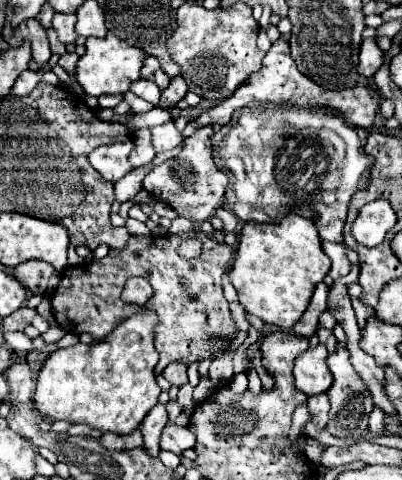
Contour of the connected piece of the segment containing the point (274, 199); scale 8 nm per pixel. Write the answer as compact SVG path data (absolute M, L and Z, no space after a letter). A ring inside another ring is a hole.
M327 129L277 131L271 135L271 139L263 139L263 145L249 149L249 153L243 157L245 177L229 187L233 195L227 197L225 207L233 211L241 221L255 223L279 223L283 215L299 213L301 217L311 219L319 231L323 229L321 231L323 241L343 243L343 227L351 195L369 187L369 171L373 165L373 159L363 149L359 151L361 155L359 161L355 159L349 161L347 155L349 153L345 149L343 139L333 131ZM333 193L337 193L337 201L329 204Z

